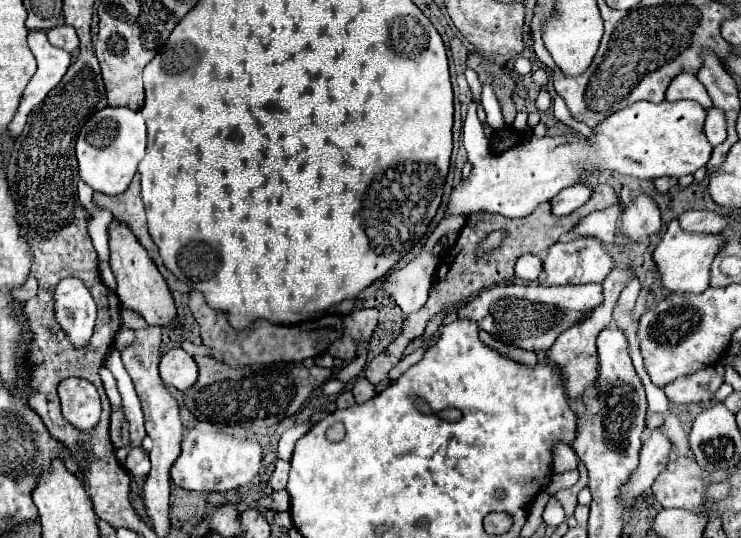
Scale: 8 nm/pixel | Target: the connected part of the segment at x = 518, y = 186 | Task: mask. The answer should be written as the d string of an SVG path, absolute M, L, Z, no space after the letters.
M640 101L630 105L628 109L622 109L618 113L612 113L604 123L600 123L594 129L592 139L584 137L544 137L544 139L526 139L520 145L508 149L506 153L498 156L489 156L489 142L485 137L483 124L476 117L476 103L468 105L468 115L464 121L464 147L468 151L468 161L472 165L472 173L468 179L454 185L444 217L452 215L464 215L470 217L472 213L500 213L504 217L526 217L530 215L540 203L550 201L556 193L560 193L564 187L574 185L584 173L590 169L608 169L618 171L622 175L632 175L638 179L656 179L656 177L682 177L690 175L696 169L704 167L710 159L712 145L708 143L704 135L704 119L706 111L696 105L694 101L662 101L662 103L648 103Z

